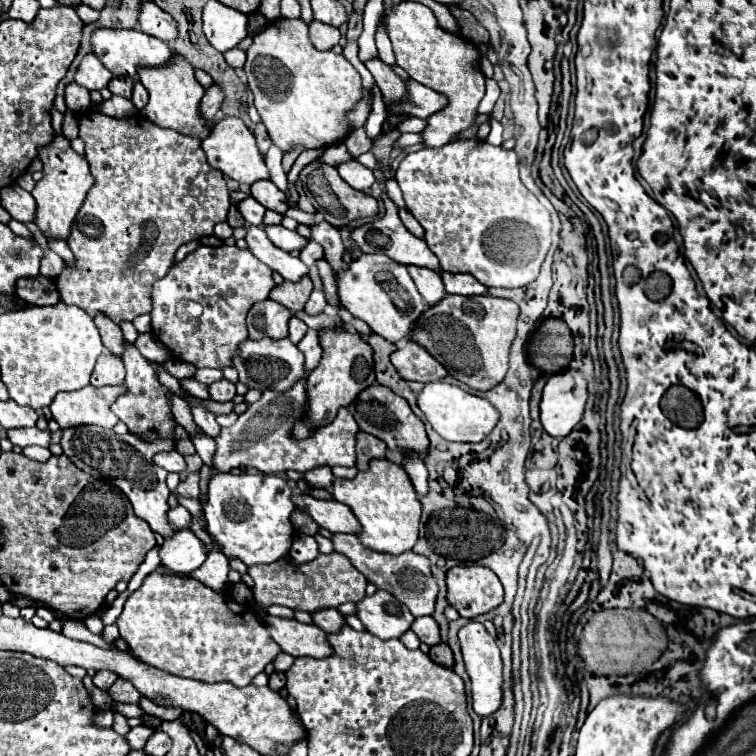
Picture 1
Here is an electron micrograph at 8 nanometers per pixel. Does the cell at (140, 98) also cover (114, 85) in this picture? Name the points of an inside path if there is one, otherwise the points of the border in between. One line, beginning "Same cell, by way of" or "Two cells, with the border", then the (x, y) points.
Two cells, with the border (131, 99), (136, 79)

